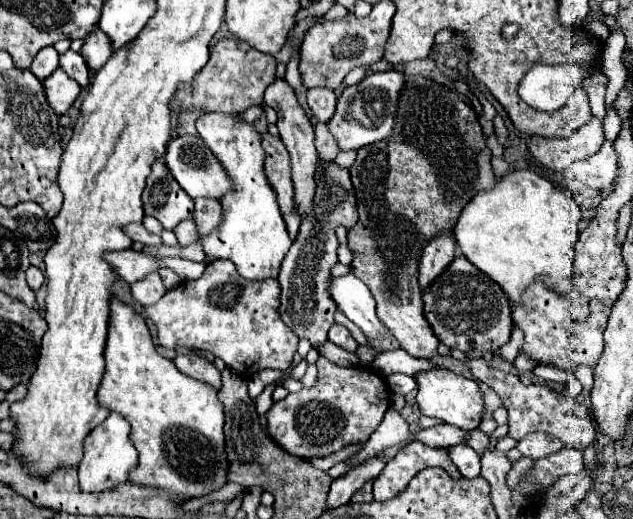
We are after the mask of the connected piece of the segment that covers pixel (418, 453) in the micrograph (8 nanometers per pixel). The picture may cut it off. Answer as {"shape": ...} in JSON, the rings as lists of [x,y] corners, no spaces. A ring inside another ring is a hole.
{"shape":[[[411,441],[385,465],[381,475],[375,479],[375,501],[387,501],[397,497],[409,485],[409,481],[427,467],[443,467],[453,479],[461,477],[447,449],[433,449],[419,441]]]}

